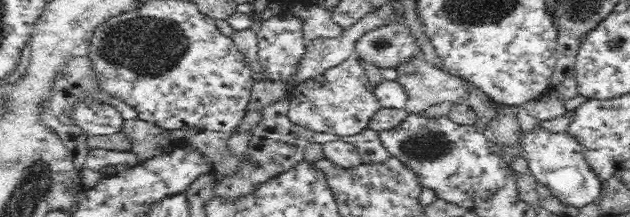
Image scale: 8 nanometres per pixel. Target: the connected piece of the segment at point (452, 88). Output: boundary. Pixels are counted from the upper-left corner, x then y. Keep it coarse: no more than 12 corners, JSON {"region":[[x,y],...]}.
{"region":[[422,57],[396,67],[406,113],[463,102],[467,80]]}

